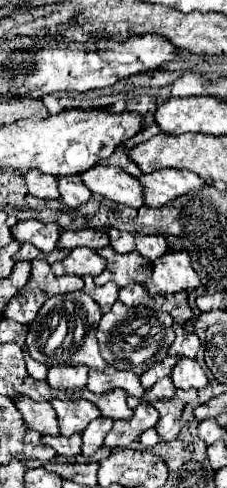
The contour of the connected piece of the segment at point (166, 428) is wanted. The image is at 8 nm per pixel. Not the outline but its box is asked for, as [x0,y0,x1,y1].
[153,388,197,440]

